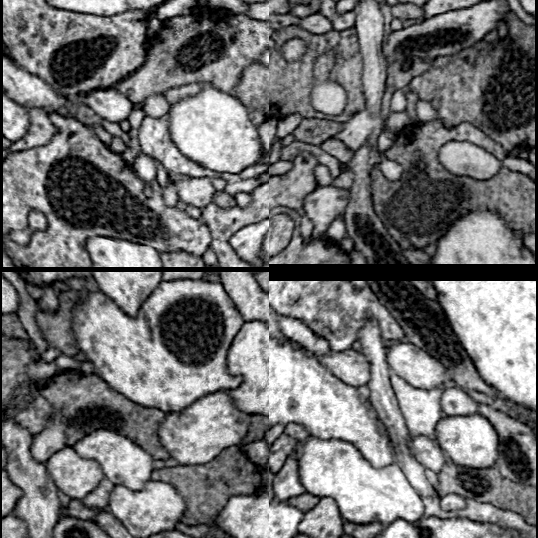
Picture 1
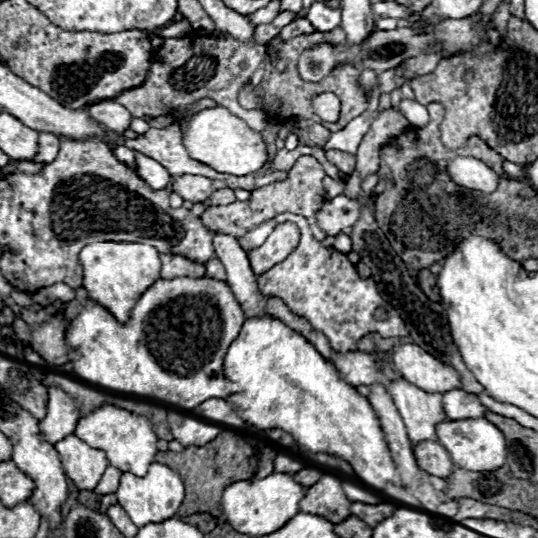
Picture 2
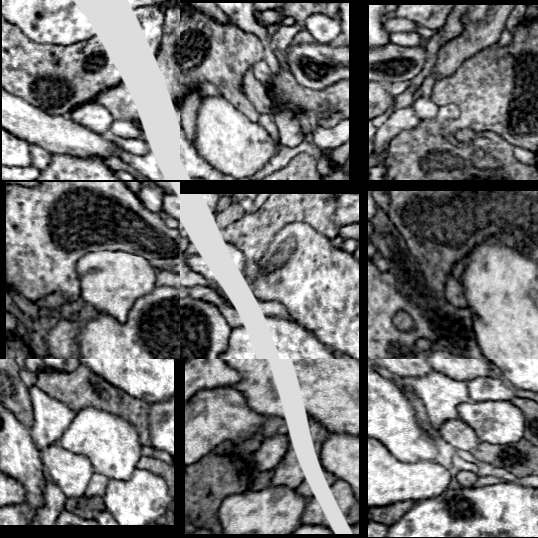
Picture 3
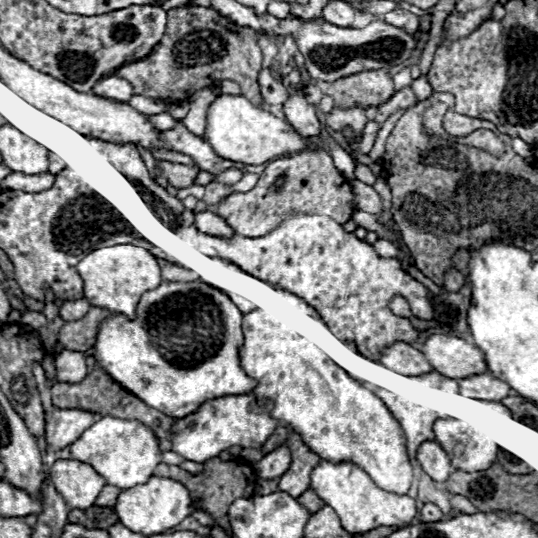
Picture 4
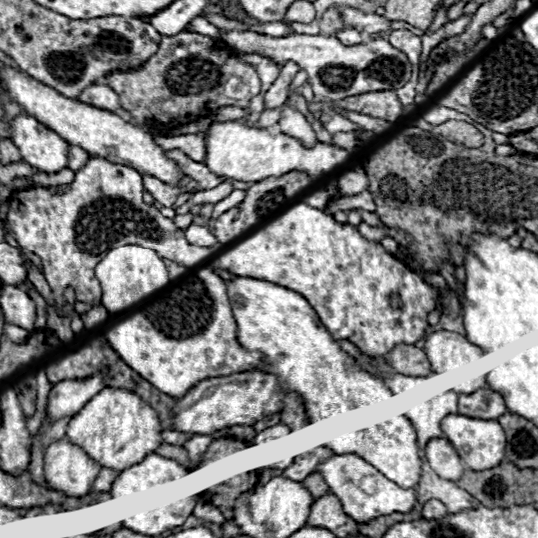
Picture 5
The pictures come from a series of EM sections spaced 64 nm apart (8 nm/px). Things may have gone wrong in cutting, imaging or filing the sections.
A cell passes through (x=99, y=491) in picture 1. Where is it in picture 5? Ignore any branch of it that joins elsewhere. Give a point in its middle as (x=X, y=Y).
(x=105, y=482)

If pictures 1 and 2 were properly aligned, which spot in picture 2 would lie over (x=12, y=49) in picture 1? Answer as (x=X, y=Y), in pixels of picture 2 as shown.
(x=14, y=66)

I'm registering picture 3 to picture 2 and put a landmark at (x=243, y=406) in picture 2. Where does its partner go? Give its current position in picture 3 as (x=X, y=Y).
(x=239, y=394)

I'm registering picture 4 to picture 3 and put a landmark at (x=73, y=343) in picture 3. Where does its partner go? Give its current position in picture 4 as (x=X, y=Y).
(x=78, y=338)

